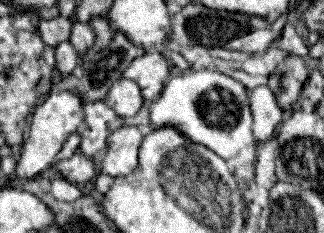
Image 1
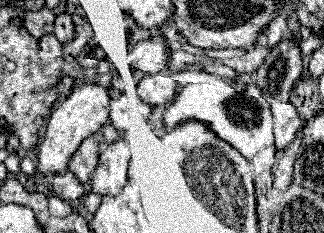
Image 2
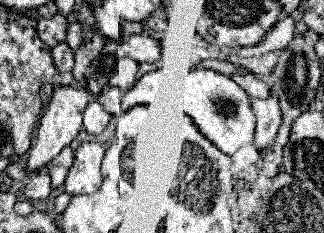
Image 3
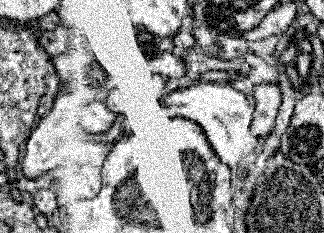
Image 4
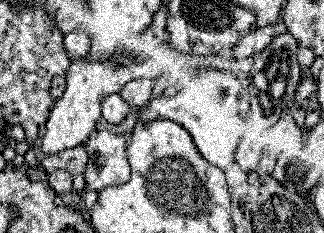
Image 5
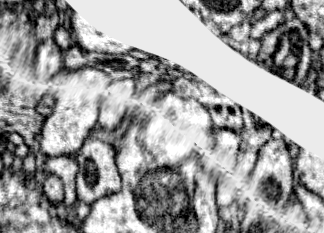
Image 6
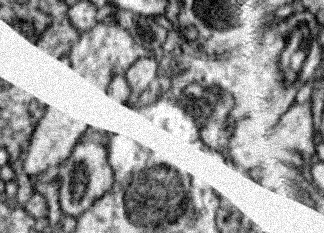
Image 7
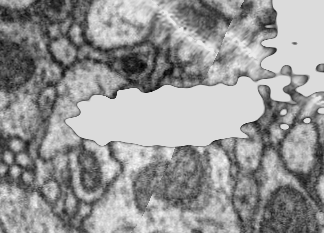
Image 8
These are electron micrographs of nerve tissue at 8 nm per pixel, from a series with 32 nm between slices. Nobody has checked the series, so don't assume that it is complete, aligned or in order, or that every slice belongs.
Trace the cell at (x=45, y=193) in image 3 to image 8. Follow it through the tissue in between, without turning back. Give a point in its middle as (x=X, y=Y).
(x=52, y=191)

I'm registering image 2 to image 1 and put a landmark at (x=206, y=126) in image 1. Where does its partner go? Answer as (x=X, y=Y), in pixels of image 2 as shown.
(x=231, y=127)

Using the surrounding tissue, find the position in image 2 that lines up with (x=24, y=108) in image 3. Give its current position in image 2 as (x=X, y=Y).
(x=33, y=104)

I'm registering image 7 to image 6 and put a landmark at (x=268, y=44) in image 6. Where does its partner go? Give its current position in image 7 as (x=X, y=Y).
(x=273, y=42)

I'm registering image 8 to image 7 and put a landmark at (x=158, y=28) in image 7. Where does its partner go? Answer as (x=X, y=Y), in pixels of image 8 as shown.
(x=145, y=58)

